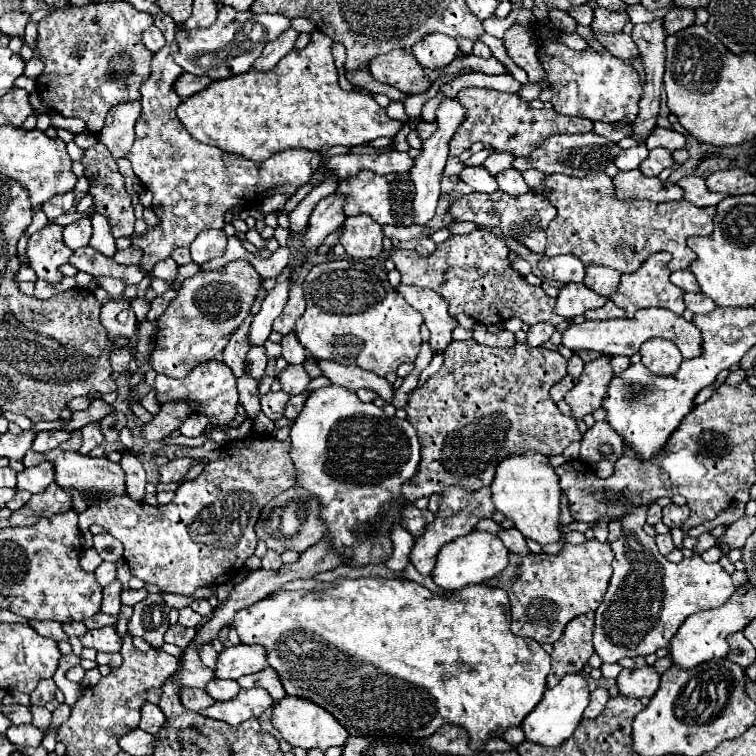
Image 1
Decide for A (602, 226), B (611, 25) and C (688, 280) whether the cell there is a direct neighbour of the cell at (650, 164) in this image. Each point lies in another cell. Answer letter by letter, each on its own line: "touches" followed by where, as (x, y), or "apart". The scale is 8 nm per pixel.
A: apart
B: apart
C: apart

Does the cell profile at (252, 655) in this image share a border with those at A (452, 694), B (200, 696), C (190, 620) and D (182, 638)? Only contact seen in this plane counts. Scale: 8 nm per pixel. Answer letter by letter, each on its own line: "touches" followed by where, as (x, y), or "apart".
A: touches (259, 645)
B: apart
C: apart
D: apart

